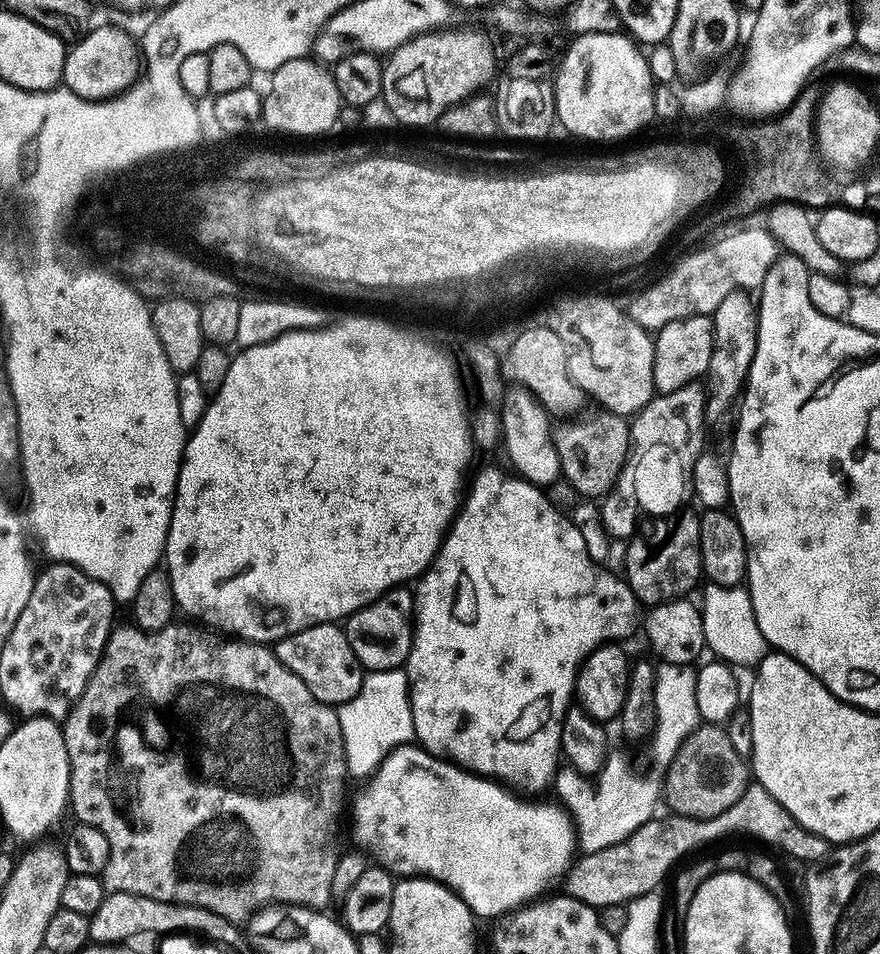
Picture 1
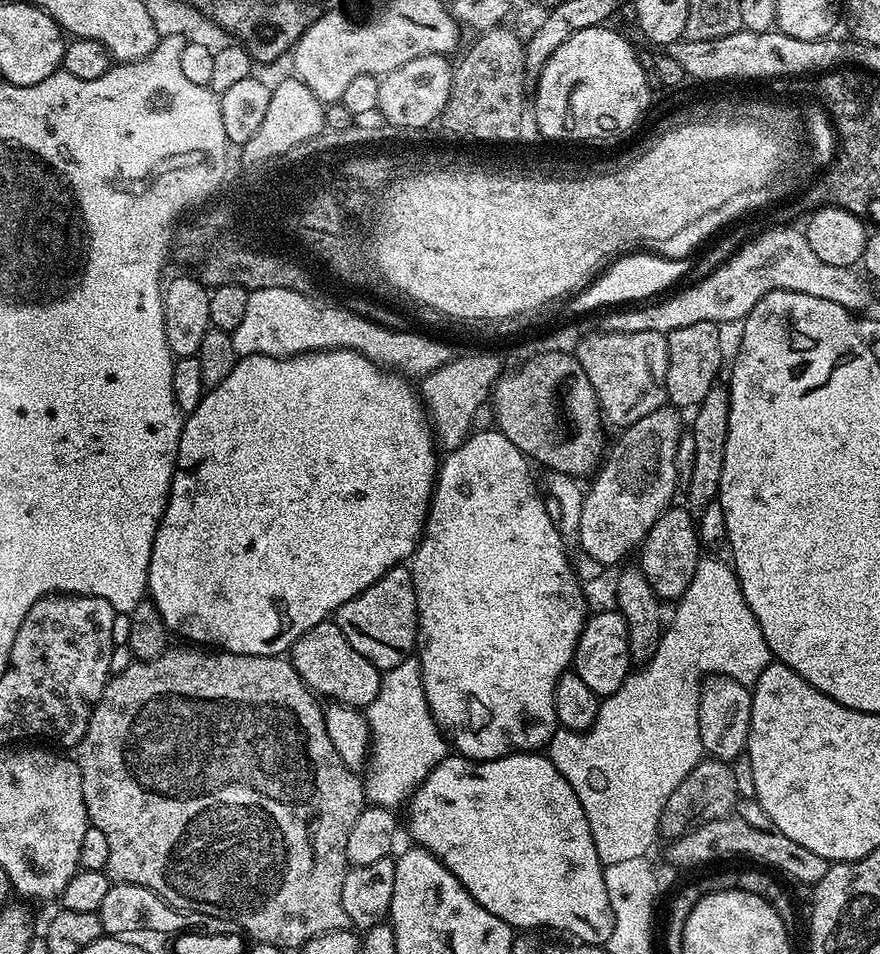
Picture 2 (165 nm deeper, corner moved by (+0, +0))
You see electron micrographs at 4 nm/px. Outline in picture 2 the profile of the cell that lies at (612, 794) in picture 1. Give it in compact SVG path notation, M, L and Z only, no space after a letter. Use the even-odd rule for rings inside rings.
M701 559L690 586L686 586L675 608L672 621L669 624L667 621L661 631L654 658L629 674L617 692L601 699L598 718L587 732L572 732L569 728L557 727L551 742L546 745L548 759L560 771L562 778L570 782L574 794L578 794L578 802L582 802L582 810L594 838L594 850L598 850L600 864L604 866L649 855L648 847L658 840L660 815L662 806L666 806L666 798L670 798L672 791L702 759L698 730L700 672L726 675L752 686L766 665L774 660L766 638L756 625L754 614L742 594L736 569L731 563Z

